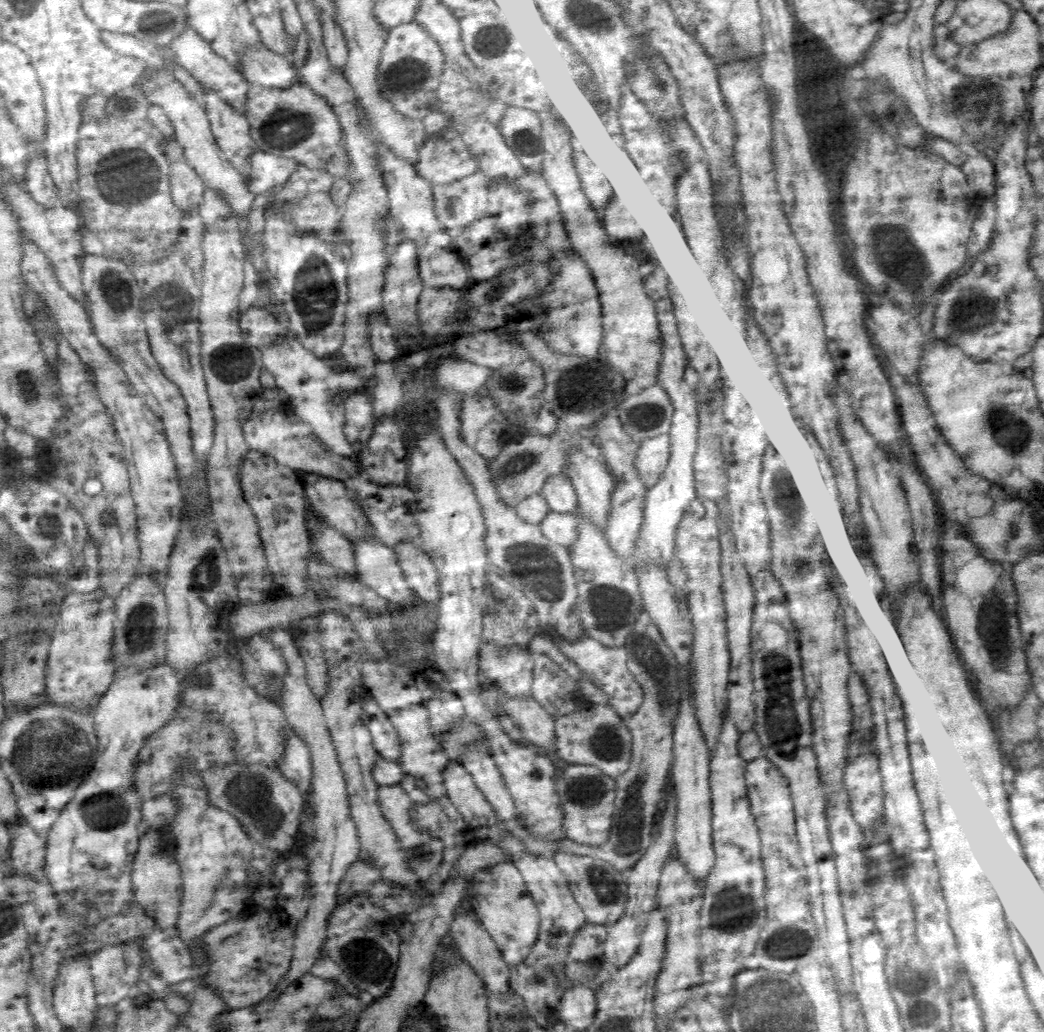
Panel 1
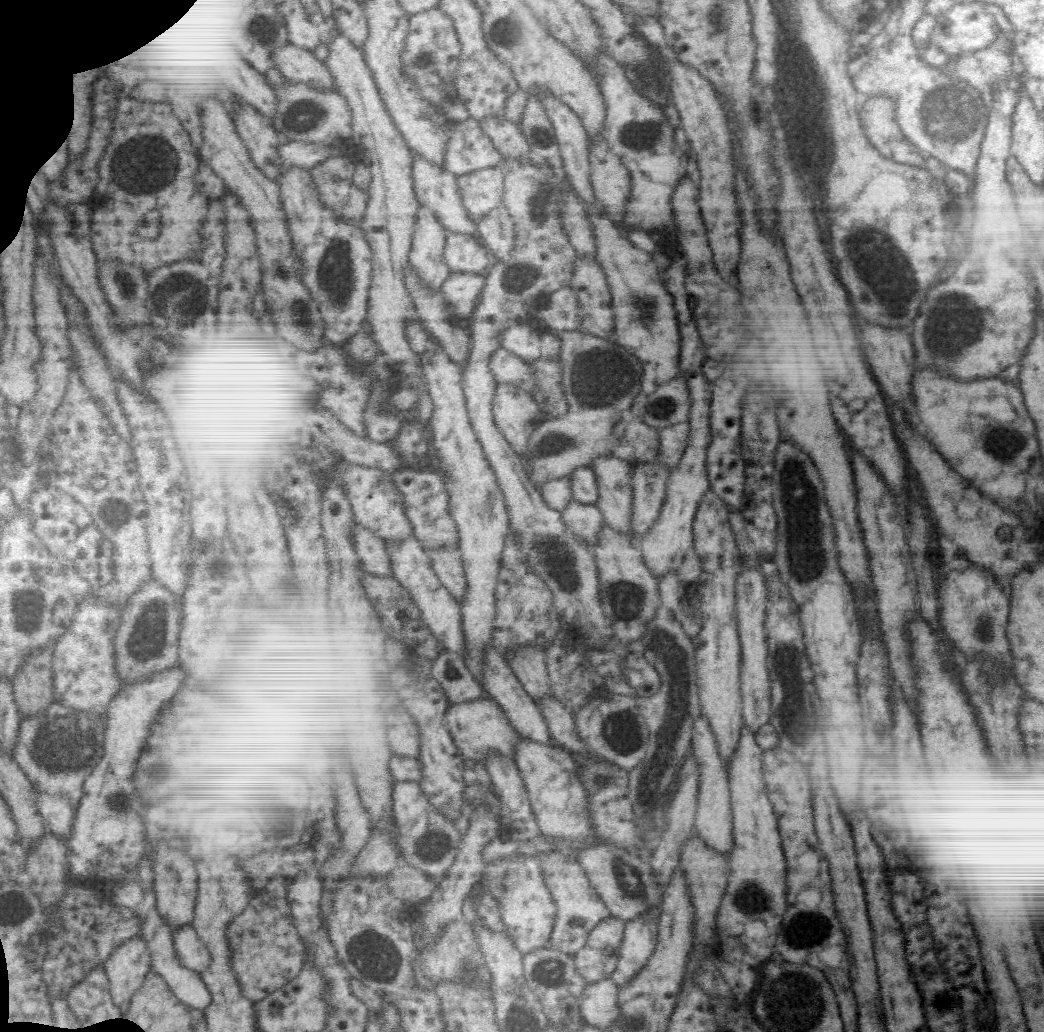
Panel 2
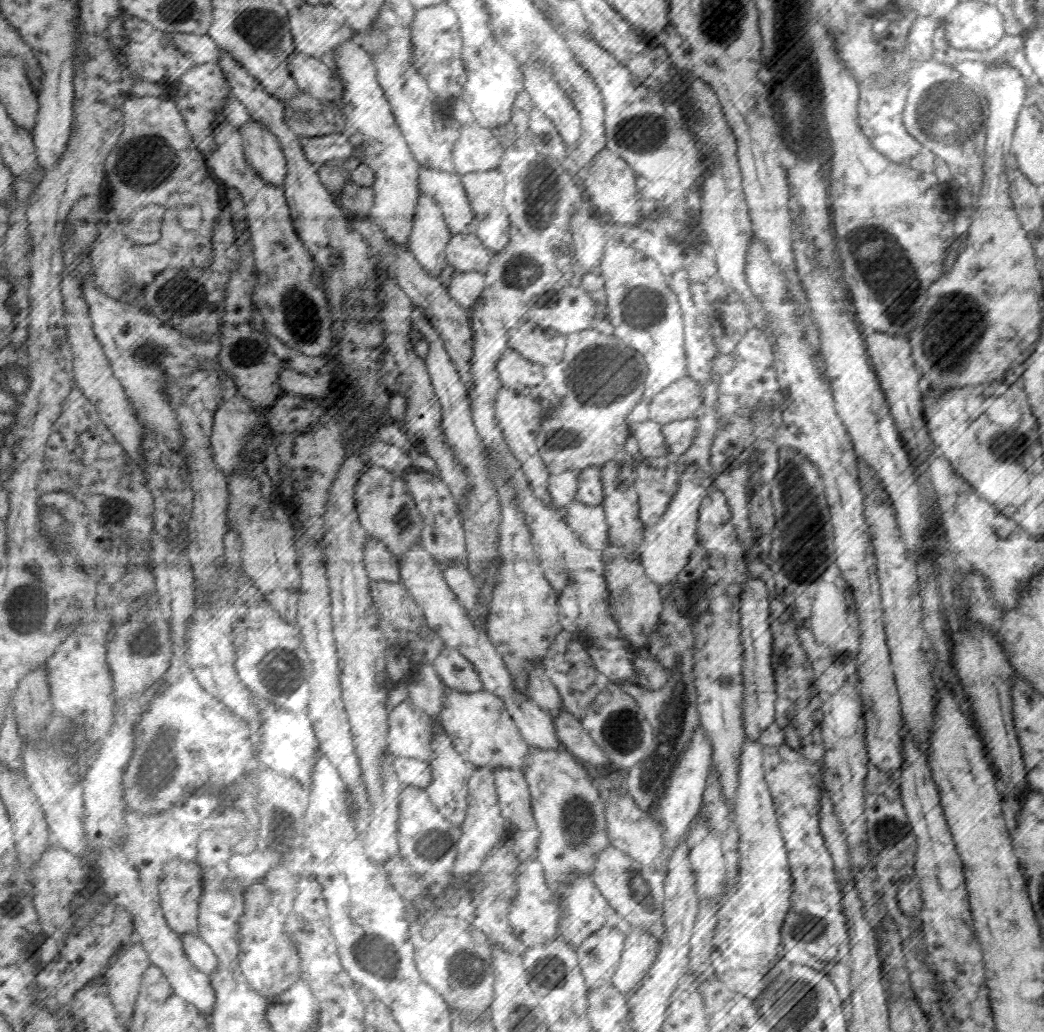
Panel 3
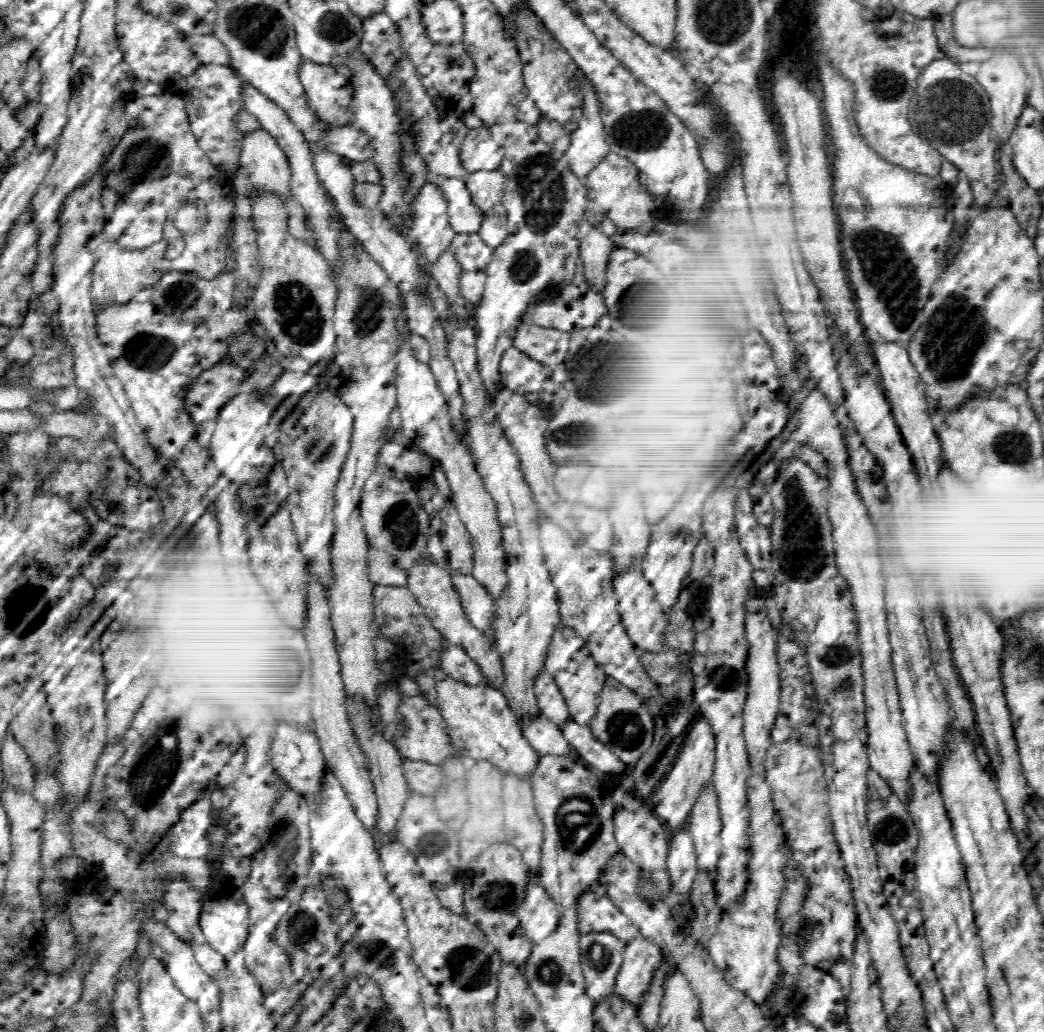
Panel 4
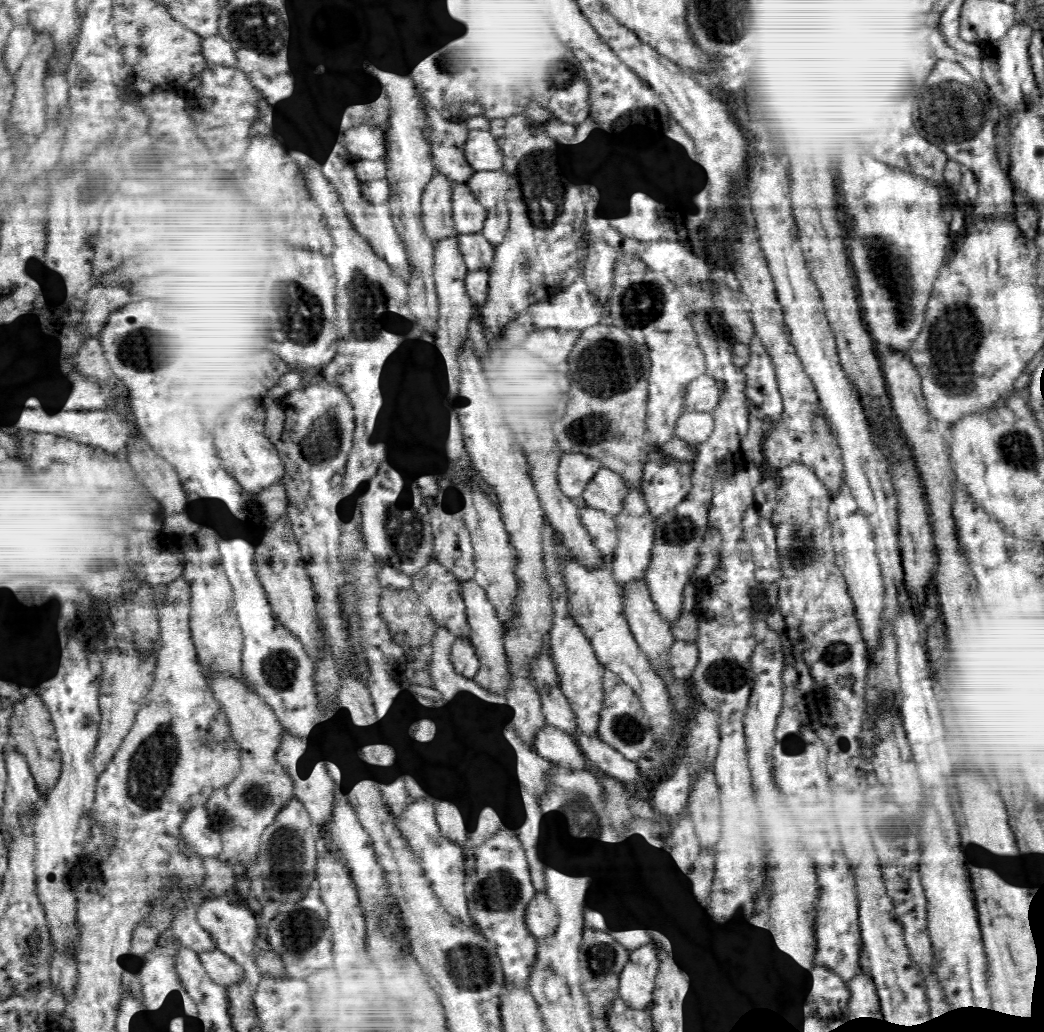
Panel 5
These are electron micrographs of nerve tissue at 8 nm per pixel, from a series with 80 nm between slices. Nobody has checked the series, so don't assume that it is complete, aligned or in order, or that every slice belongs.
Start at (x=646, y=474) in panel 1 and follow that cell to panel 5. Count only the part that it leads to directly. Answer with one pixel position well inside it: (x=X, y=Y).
(x=697, y=426)

